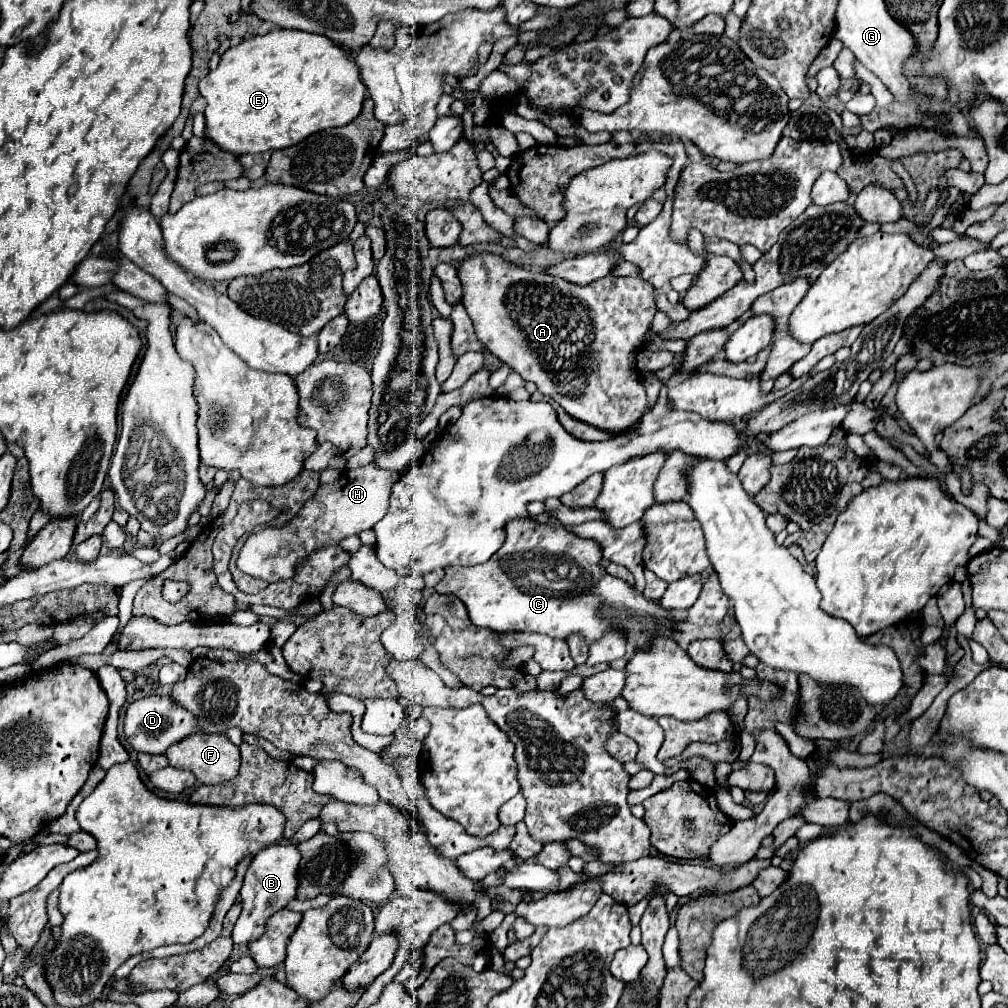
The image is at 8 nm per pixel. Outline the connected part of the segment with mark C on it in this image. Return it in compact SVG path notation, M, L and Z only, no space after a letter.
M527 517L507 523L507 541L487 563L475 567L447 567L445 577L433 589L441 595L459 597L467 607L471 623L493 631L531 631L557 639L581 633L587 643L595 643L603 637L607 627L619 627L627 633L629 645L639 649L649 645L651 637L657 635L659 625L675 623L669 611L663 611L657 601L643 599L633 585L611 577L599 563L601 547L595 541L575 537L555 519L549 519L545 525L537 525L531 517Z

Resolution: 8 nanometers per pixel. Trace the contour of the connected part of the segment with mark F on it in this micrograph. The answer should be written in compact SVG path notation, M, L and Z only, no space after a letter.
M207 733L191 735L191 737L171 745L165 755L167 755L171 767L195 773L197 781L203 785L215 785L215 783L223 783L227 779L233 779L239 771L239 765L241 765L239 747L231 745L229 739L223 735L207 735Z

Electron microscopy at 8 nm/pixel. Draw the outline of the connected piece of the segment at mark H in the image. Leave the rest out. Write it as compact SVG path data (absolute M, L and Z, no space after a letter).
M375 463L357 467L355 471L343 471L337 483L321 485L313 499L305 503L301 513L291 523L285 527L265 527L251 533L239 549L237 569L265 579L267 583L291 579L305 555L319 547L339 545L341 539L371 529L387 511L389 493L395 479L399 479L399 473L375 467Z

